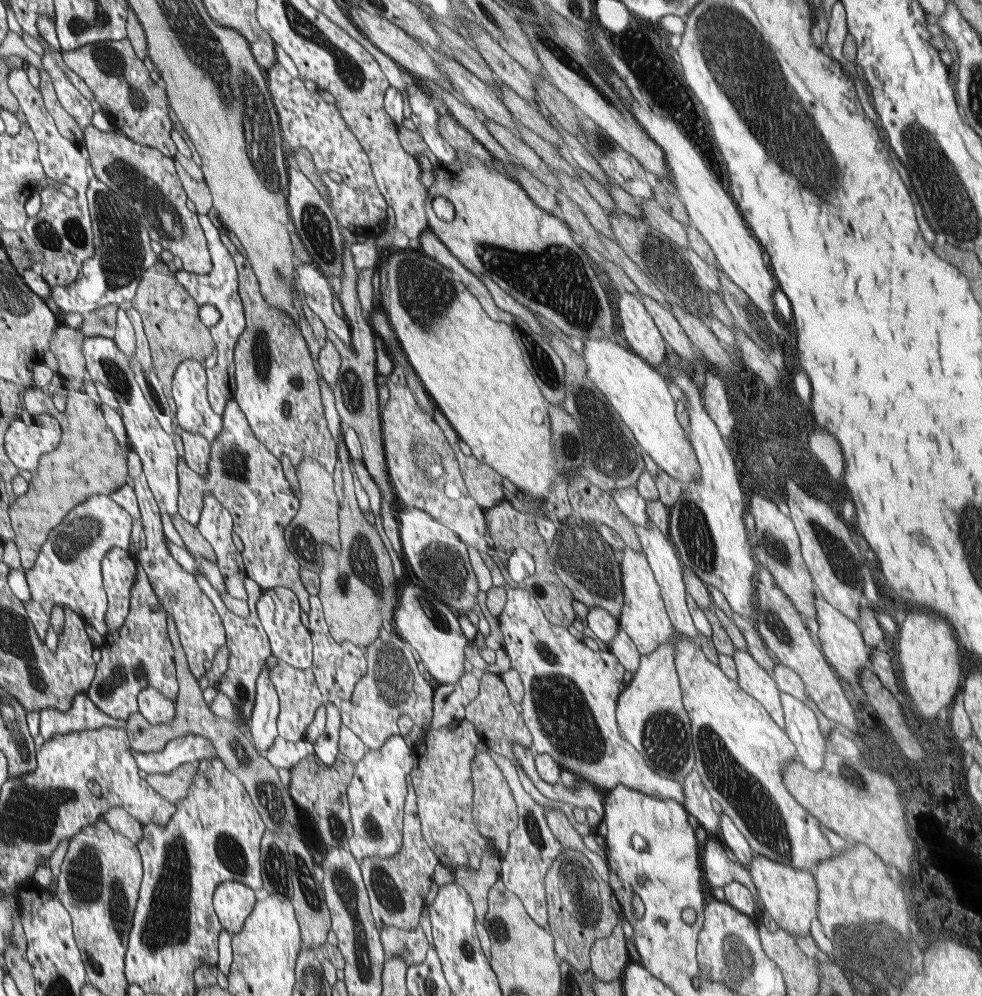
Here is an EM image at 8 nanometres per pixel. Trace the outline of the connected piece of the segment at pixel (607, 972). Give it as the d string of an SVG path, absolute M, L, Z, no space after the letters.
M616 926L610 937L595 940L590 949L590 960L590 969L599 980L621 979L623 969L631 961L623 928Z

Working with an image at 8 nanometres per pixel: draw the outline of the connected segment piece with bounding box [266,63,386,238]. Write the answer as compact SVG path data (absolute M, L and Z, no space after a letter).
M280 63L270 67L266 76L269 77L270 92L281 117L286 150L296 152L306 148L312 154L314 168L318 170L322 184L328 188L329 206L342 227L358 238L378 237L386 222L386 200L370 170L369 156L366 156L365 149L353 133L349 132L338 108L326 103L316 94L316 90L308 90L304 81L292 78Z

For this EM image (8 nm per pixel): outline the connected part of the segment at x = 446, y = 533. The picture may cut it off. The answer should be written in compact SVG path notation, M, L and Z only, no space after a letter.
M400 506L397 517L404 556L414 574L430 587L442 602L468 615L469 611L474 609L472 606L475 606L476 592L480 589L472 572L472 564L468 560L466 544L460 542L456 532L448 527L444 528L444 524L419 508Z

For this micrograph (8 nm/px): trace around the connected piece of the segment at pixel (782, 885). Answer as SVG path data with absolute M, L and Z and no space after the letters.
M756 853L749 863L747 870L756 885L760 896L760 903L764 910L774 918L780 929L784 929L790 936L806 936L811 932L811 922L818 918L817 889L812 872L798 869L781 862L775 862Z

